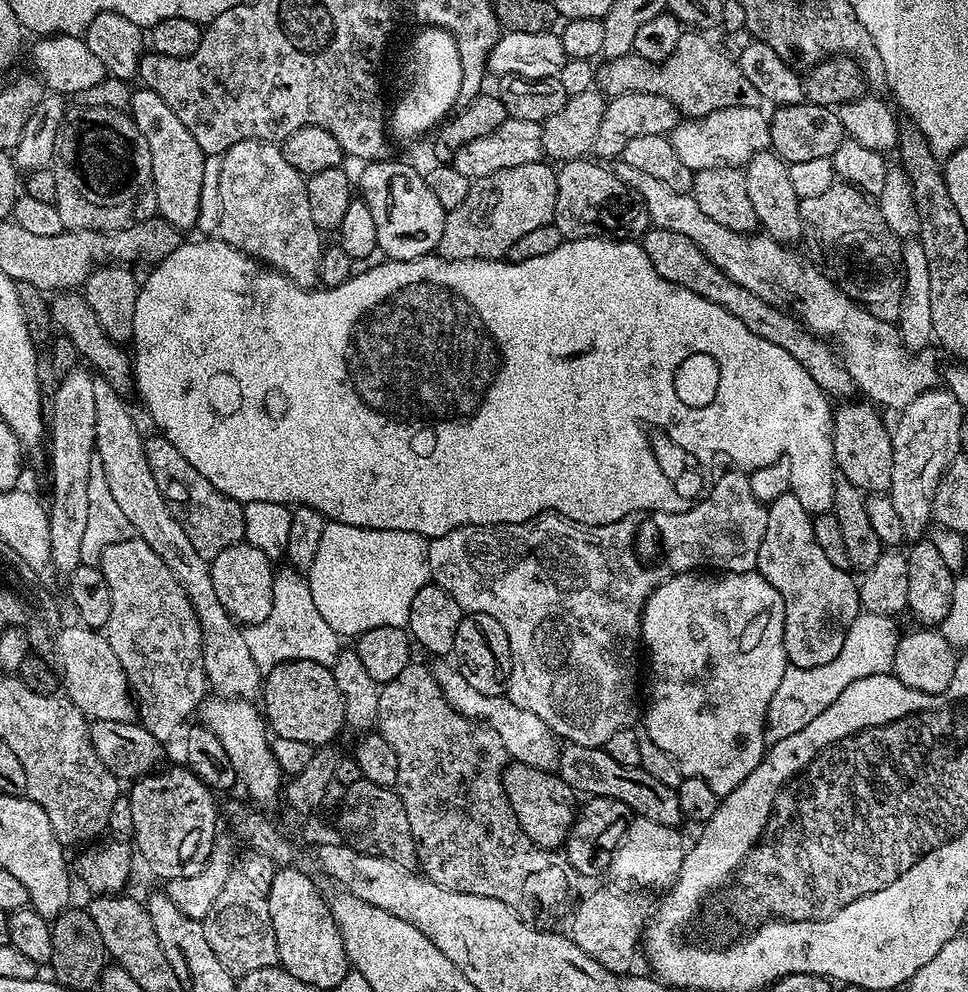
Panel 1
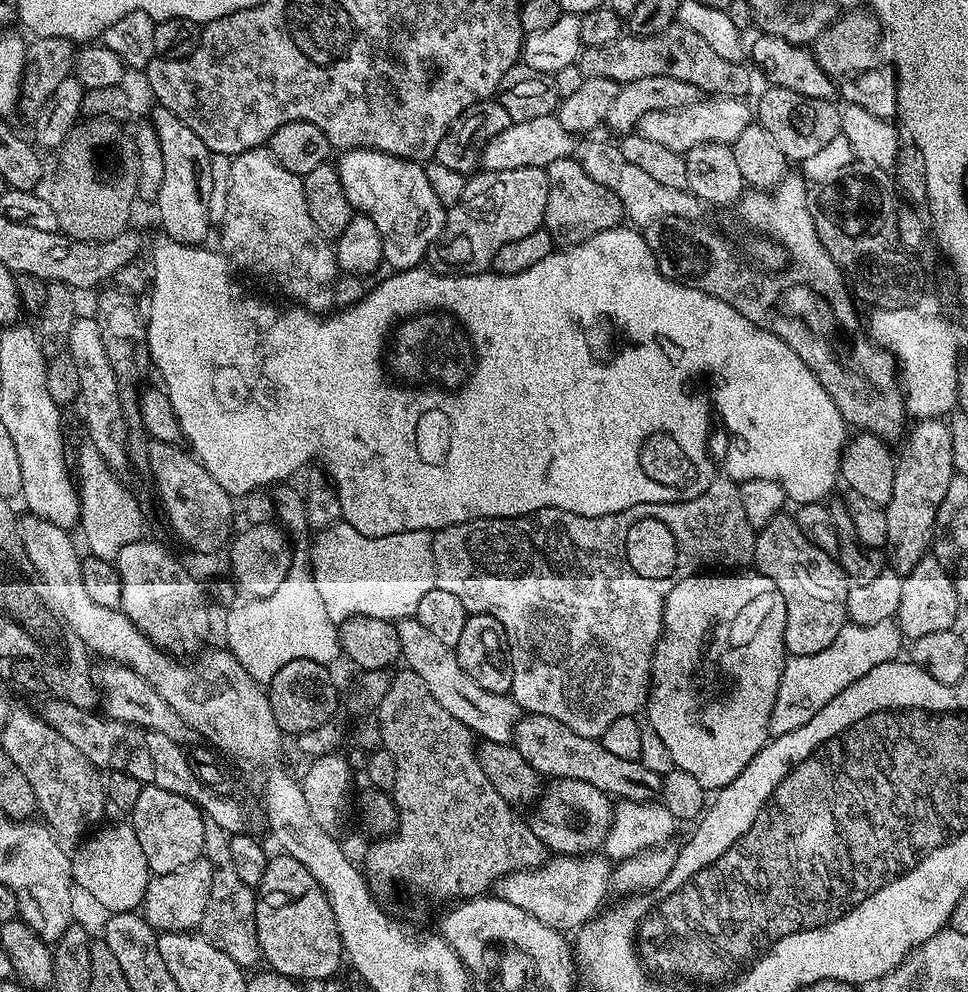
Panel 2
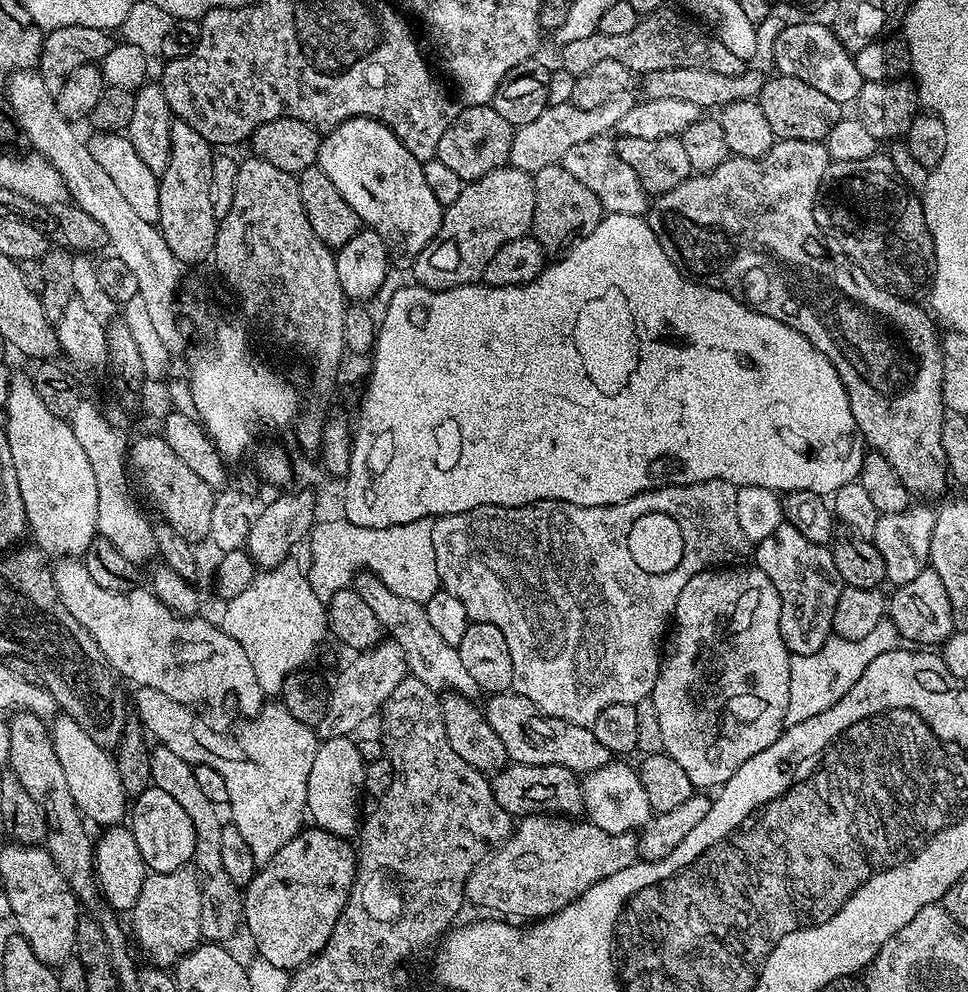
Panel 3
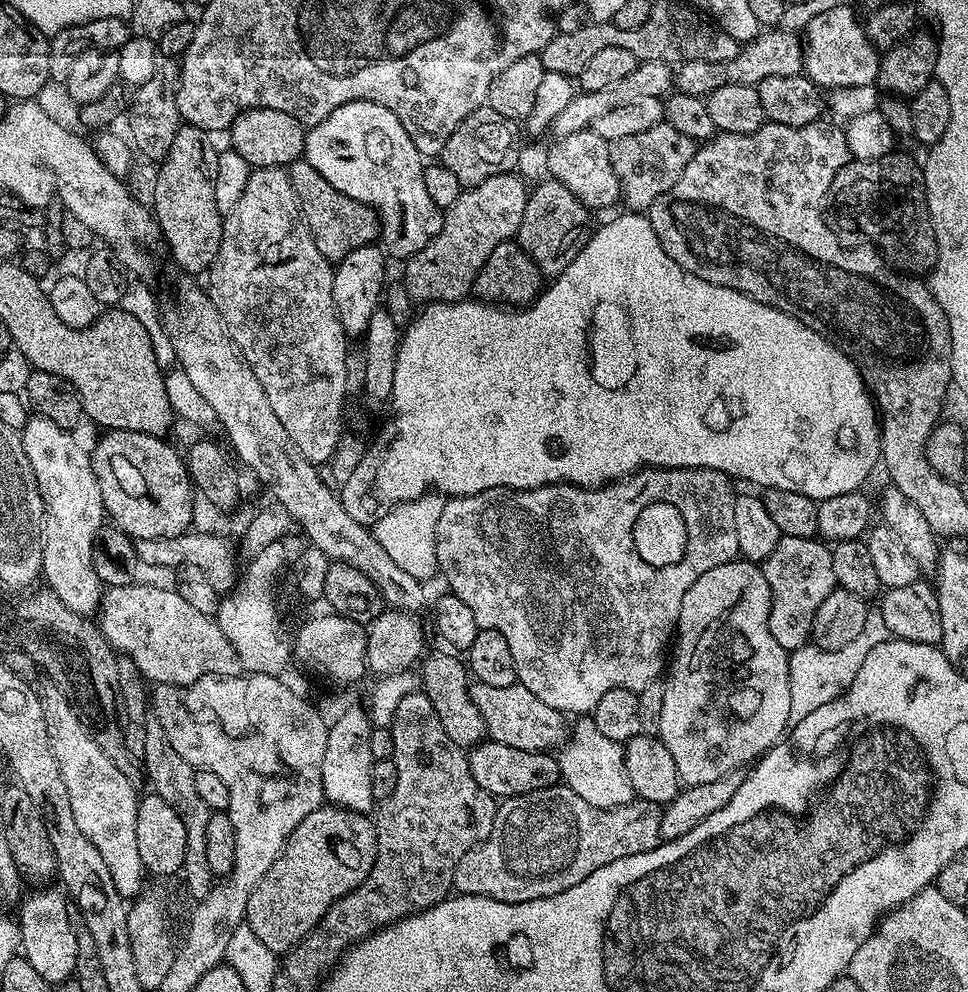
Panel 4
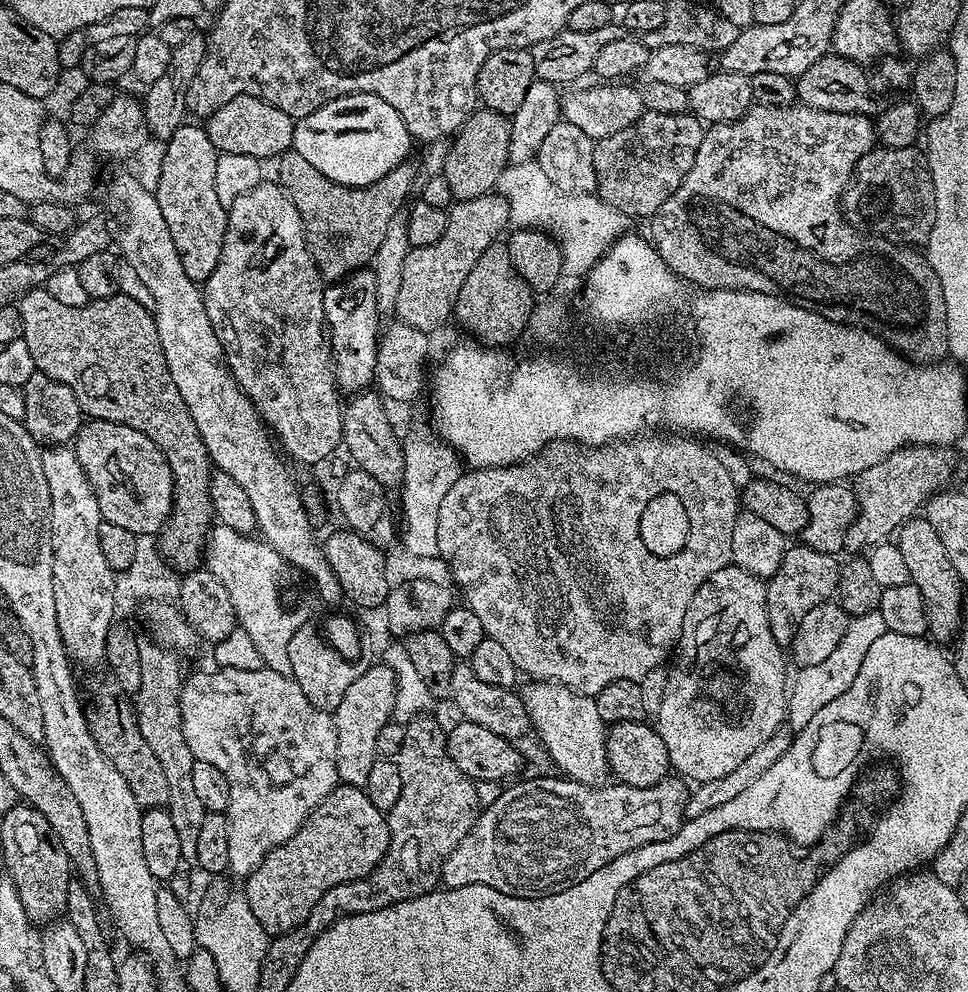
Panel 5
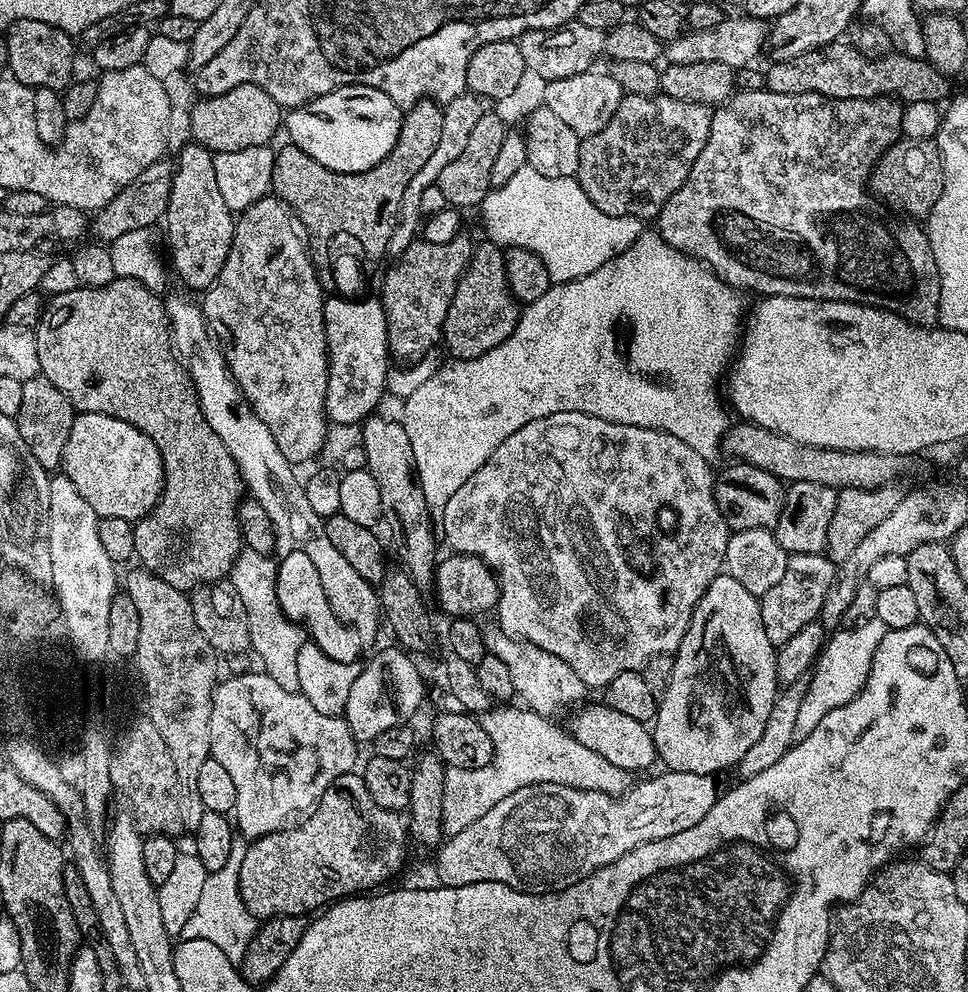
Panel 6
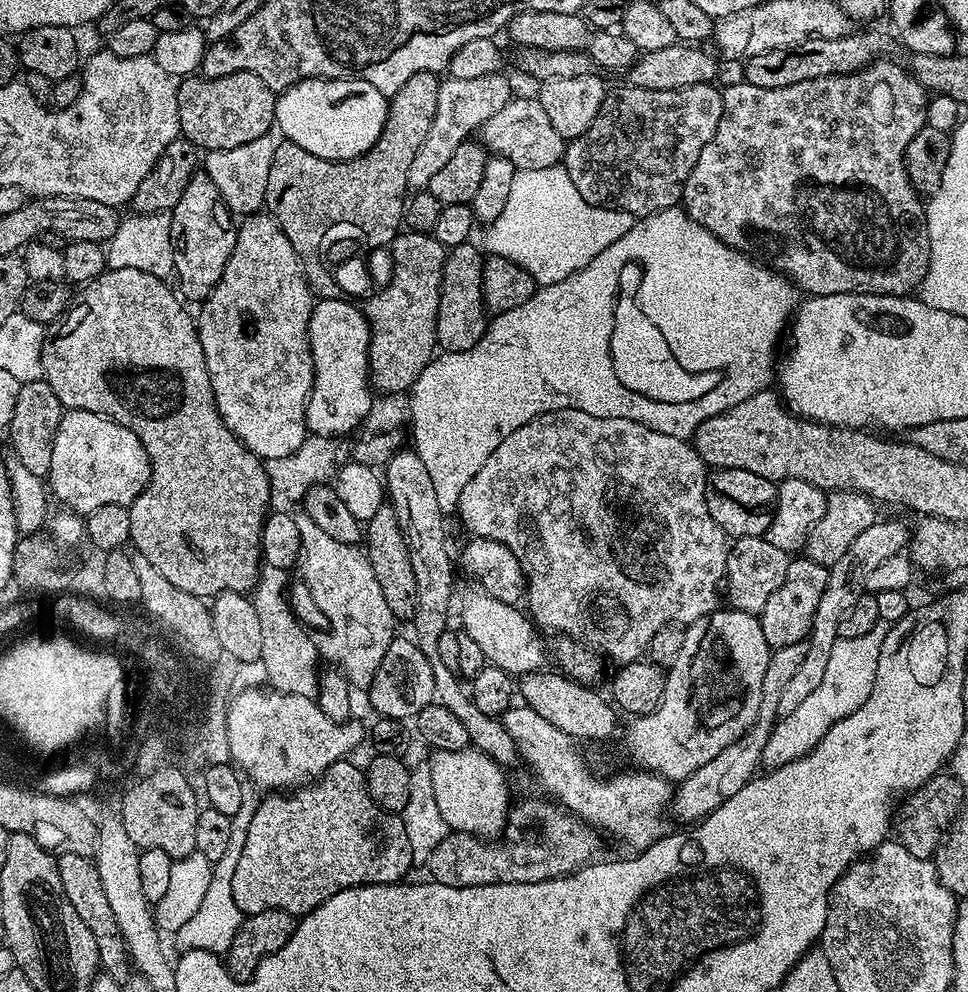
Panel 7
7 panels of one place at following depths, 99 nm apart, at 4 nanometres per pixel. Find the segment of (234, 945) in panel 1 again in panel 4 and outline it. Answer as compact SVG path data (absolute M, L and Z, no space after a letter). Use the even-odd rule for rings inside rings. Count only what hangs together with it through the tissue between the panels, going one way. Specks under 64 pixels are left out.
M155 718L149 719L146 726L146 750L142 757L142 772L146 780L148 776L149 782L152 783L151 791L155 795L166 798L166 802L174 806L178 818L182 818L182 826L186 828L186 858L182 869L184 888L193 896L193 901L205 900L214 883L206 850L206 826L210 822L212 813L209 812L206 802L198 798L198 790L194 786L197 769L191 768L182 758L182 754L178 754L178 750L170 746L170 742L164 737L159 720Z

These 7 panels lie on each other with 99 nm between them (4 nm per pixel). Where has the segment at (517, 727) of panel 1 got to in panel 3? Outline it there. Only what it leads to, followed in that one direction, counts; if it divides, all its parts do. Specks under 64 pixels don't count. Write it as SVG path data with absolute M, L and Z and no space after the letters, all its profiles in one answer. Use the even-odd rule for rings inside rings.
M368 574L365 577L364 585L359 585L359 594L362 598L366 598L366 602L370 602L370 610L374 610L381 629L395 644L402 646L410 675L426 682L426 686L430 686L437 694L451 690L462 696L475 697L478 689L474 678L470 678L470 673L466 671L466 666L462 666L459 647L445 642L434 631L434 626L430 626L430 618L426 618L423 604L394 594L374 575Z

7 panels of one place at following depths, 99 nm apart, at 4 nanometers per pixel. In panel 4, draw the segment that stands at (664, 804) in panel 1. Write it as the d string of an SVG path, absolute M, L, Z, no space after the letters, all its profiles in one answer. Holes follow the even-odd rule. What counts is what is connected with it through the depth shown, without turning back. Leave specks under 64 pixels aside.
M476 682L471 685L471 690L474 706L478 708L478 714L482 714L482 722L494 742L502 742L502 746L514 746L514 750L547 753L565 743L570 732L569 725L564 725L565 713L546 706L546 702L530 694L526 686L518 682L510 686L486 686Z

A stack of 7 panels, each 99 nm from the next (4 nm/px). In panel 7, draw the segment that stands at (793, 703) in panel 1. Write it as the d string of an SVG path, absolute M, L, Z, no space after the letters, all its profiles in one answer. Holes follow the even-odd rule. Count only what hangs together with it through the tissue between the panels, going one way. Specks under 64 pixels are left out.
M881 622L874 626L874 630L862 634L862 638L838 639L834 642L822 682L802 702L798 702L792 712L783 713L773 726L770 738L766 738L766 750L762 750L765 769L786 766L786 762L794 762L814 750L834 722L854 714L854 710L858 710L858 706L870 698L878 670L878 654L888 630L889 625Z

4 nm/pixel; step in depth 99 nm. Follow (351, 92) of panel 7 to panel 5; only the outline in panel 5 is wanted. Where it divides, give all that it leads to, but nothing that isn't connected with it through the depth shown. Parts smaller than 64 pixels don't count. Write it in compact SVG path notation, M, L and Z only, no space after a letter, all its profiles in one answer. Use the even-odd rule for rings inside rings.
M350 94L326 102L318 110L314 110L314 114L299 117L296 120L291 151L302 154L302 158L306 158L306 162L310 162L314 170L326 174L326 178L351 188L365 188L405 163L411 157L408 155L411 154L412 147L414 141L406 130L406 122L402 122L398 110L394 110L390 102L382 102L382 98L374 94Z

